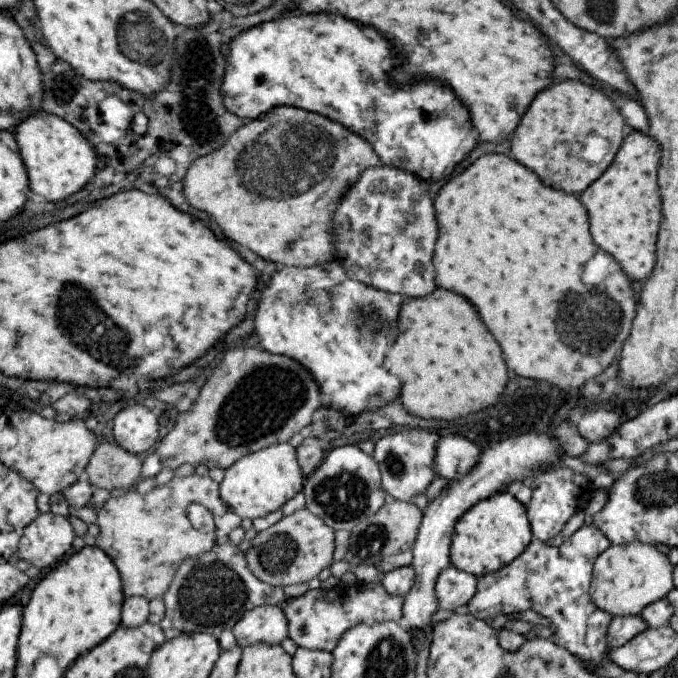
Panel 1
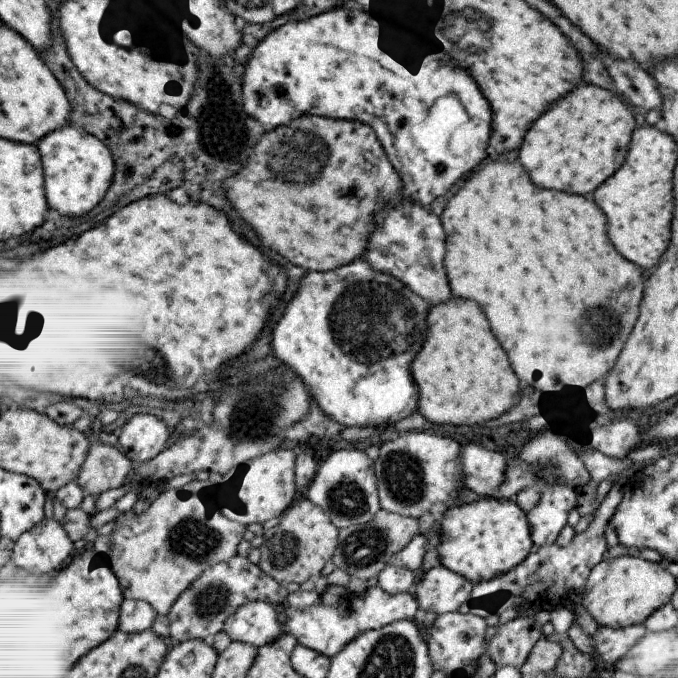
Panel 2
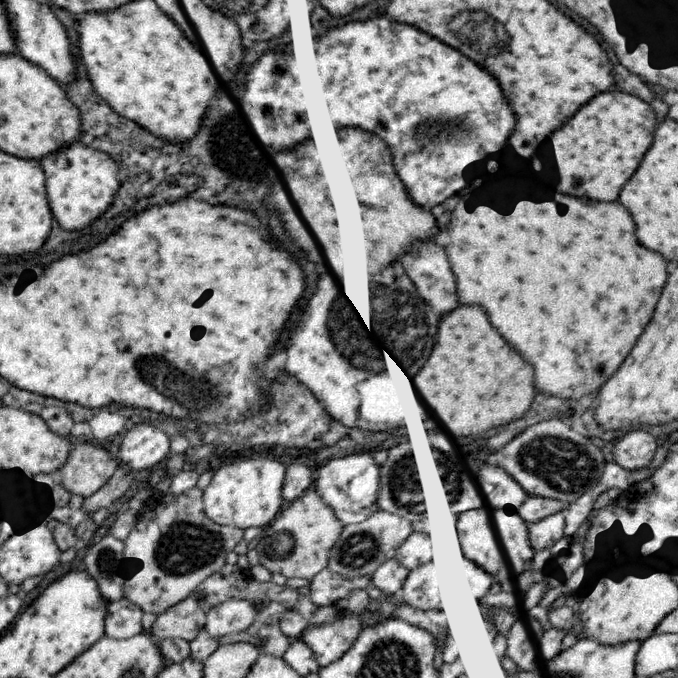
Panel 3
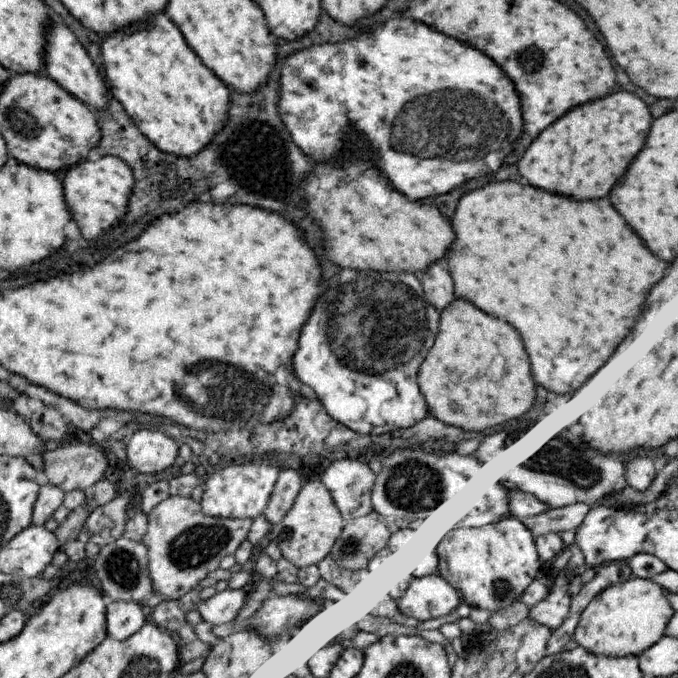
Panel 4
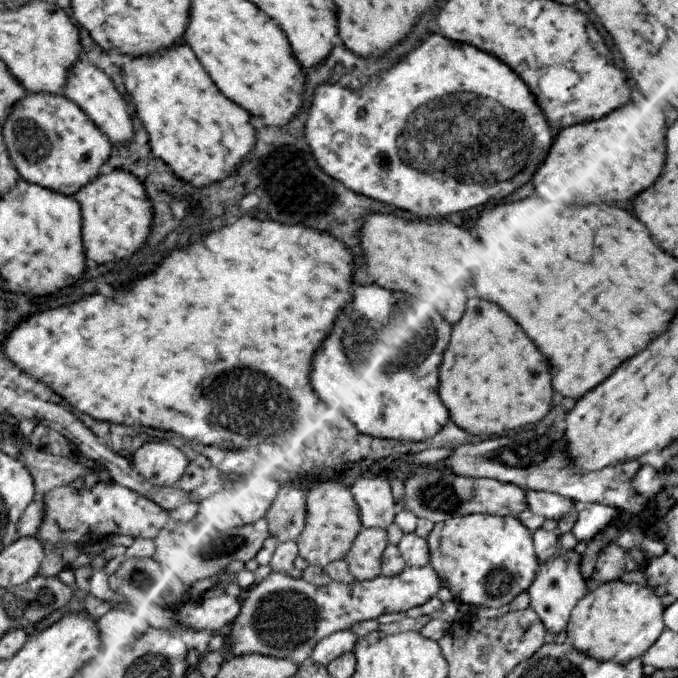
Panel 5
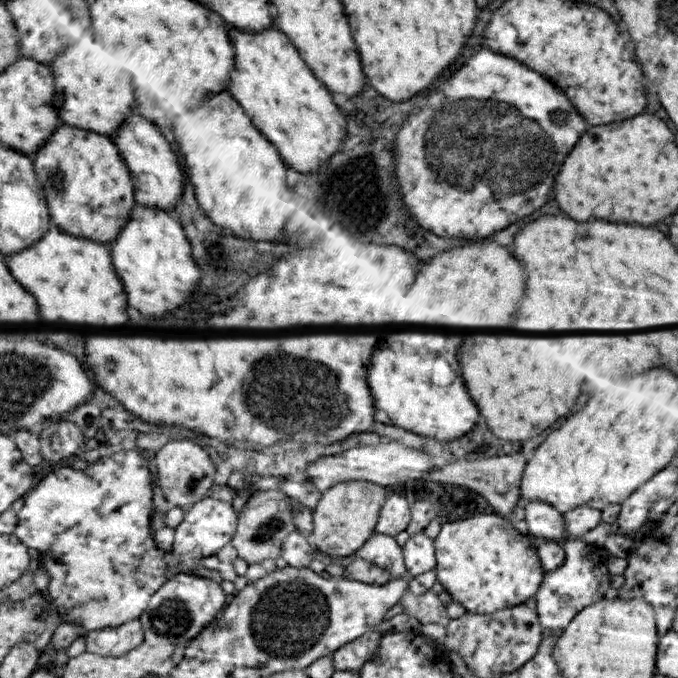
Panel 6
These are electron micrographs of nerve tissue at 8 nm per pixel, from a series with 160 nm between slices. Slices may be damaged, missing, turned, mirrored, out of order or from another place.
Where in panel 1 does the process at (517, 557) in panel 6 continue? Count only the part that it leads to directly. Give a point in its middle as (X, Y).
(490, 535)

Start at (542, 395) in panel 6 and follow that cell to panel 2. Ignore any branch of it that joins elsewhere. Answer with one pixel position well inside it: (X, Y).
(463, 378)

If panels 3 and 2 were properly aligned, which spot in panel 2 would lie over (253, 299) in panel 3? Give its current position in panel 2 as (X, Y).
(257, 300)

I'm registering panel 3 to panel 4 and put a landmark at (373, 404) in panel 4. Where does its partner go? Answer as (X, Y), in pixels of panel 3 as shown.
(387, 406)

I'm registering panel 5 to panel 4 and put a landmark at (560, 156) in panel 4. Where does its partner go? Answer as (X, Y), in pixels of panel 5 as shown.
(564, 166)

